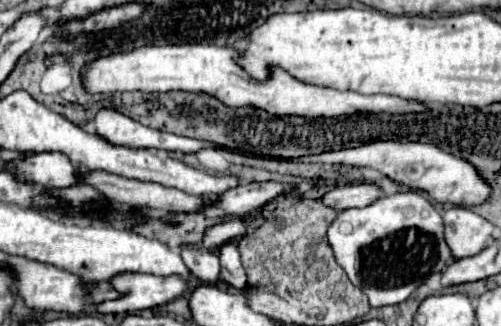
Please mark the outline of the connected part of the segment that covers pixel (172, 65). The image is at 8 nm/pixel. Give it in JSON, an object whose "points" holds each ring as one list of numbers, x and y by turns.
{"points":[[168,44,168,46,142,46,124,54,110,54,104,58,96,58,84,68,82,86,90,94,100,92,126,92,126,90,142,90,142,92,168,92,168,90,184,90,184,92,206,92,222,100,226,106,252,106,262,108,268,114,276,116,304,116,304,118,320,118,320,116,344,116,356,112,386,112,386,114,420,114,420,110,428,110,426,104,416,100,404,100,396,96,364,96,356,92,342,92,324,86,304,84,292,78,288,72,280,68,272,68,272,78,258,82,250,78,238,64,238,50,224,46,206,46,206,44]]}

